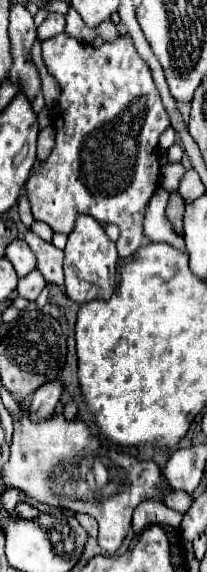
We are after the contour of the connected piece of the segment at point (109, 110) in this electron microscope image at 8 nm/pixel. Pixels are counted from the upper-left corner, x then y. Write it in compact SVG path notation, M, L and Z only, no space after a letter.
M60 33L42 41L42 55L48 71L58 81L62 93L52 107L52 125L56 129L56 145L50 155L38 163L24 185L24 195L30 201L30 209L36 221L52 227L54 233L70 233L74 217L78 213L90 213L102 225L118 225L120 239L118 255L130 257L142 243L146 243L142 223L150 197L160 185L160 159L158 159L158 135L170 125L168 113L162 105L160 93L154 85L148 63L138 55L130 33L104 43L100 49L90 43L82 43L68 33Z

